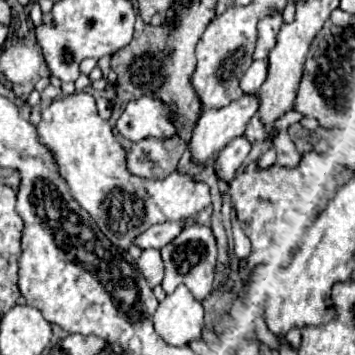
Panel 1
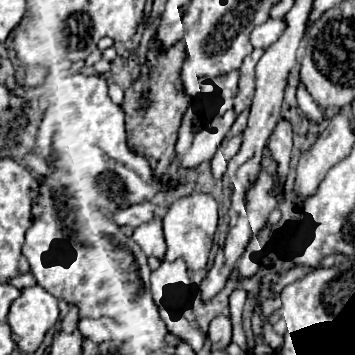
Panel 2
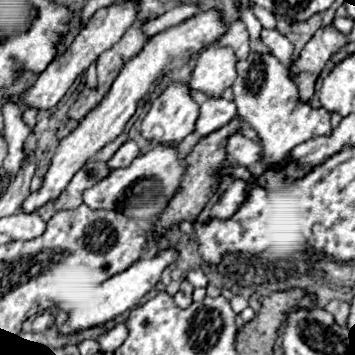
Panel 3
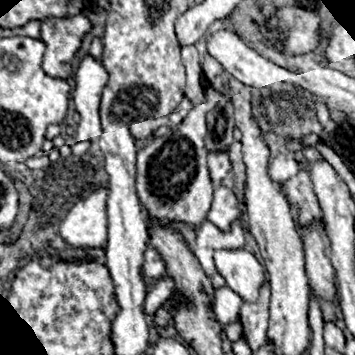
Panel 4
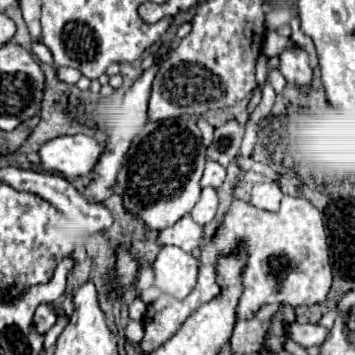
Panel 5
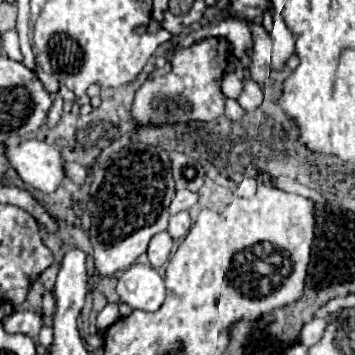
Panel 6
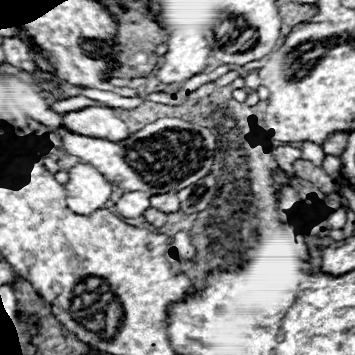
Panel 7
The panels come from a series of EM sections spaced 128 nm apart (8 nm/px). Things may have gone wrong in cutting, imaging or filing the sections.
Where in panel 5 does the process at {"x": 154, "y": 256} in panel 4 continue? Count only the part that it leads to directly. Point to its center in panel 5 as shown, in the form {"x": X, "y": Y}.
{"x": 89, "y": 218}

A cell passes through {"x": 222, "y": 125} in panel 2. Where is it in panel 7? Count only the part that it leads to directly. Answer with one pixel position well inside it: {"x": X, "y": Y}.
{"x": 169, "y": 203}

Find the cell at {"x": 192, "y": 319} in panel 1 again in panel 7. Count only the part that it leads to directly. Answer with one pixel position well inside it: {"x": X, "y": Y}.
{"x": 86, "y": 190}

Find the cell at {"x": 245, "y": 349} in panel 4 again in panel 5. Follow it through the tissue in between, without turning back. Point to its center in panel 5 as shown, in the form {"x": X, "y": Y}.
{"x": 135, "y": 332}

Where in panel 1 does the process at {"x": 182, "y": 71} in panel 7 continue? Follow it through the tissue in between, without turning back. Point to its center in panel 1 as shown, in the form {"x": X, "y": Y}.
{"x": 92, "y": 163}

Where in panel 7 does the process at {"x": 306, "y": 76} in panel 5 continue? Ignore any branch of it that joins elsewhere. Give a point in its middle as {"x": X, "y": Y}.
{"x": 344, "y": 257}

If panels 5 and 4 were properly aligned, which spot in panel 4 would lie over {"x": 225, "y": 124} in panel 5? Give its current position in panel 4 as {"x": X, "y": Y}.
{"x": 204, "y": 124}

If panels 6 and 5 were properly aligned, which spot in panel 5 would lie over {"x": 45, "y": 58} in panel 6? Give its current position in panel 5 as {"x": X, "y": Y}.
{"x": 63, "y": 43}

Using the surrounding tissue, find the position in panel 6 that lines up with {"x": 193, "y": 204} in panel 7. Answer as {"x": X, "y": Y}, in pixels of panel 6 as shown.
{"x": 185, "y": 181}

